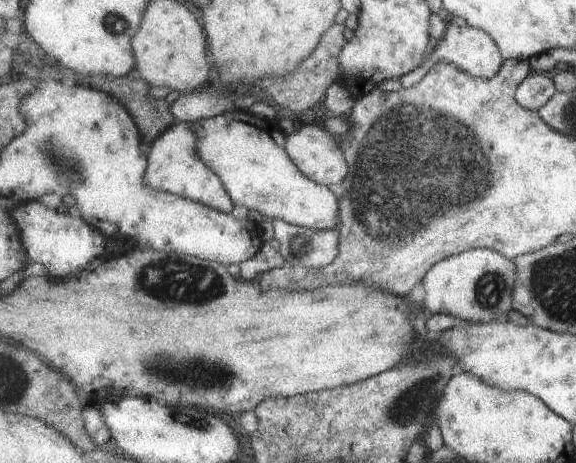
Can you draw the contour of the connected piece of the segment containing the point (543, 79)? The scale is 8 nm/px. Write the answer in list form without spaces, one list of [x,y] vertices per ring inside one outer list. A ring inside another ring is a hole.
[[[536,71],[520,82],[516,99],[522,107],[538,112],[557,94],[556,83],[552,76]]]

